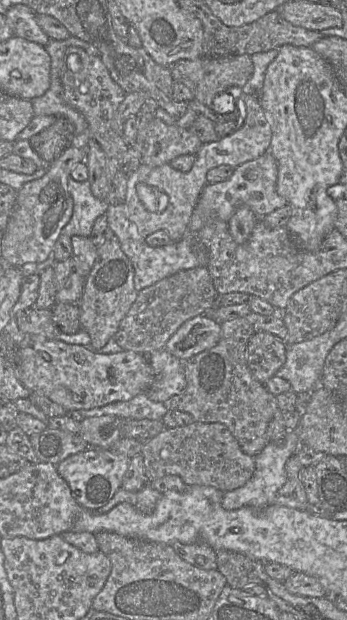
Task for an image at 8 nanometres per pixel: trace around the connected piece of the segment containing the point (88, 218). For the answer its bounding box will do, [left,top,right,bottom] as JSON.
[61,176,108,237]

